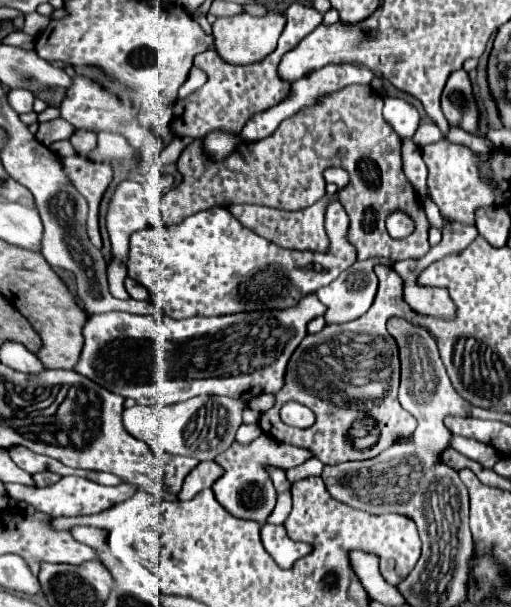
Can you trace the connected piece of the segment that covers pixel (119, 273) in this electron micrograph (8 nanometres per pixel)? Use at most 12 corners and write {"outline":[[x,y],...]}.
{"outline":[[108,263],[110,293],[117,299],[130,298],[124,289],[126,267]]}

